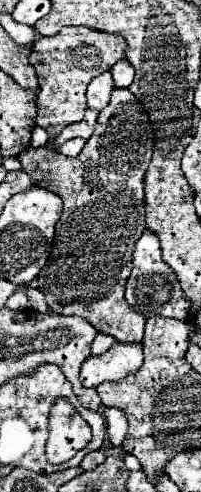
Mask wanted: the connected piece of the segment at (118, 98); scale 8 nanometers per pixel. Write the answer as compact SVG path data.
M113 89L111 93L111 101L109 105L99 113L99 119L97 119L97 127L91 135L91 139L85 143L83 151L77 155L77 157L65 157L61 155L59 151L51 151L51 149L45 149L45 147L39 147L39 149L33 149L33 147L27 147L21 155L19 155L19 161L23 165L23 171L27 171L33 179L33 185L37 187L45 187L53 193L57 193L61 199L63 199L63 213L61 213L61 219L57 221L57 229L55 229L55 241L53 241L53 247L51 247L51 257L47 259L45 267L39 271L37 275L37 287L43 291L47 303L49 303L49 315L77 315L77 317L83 317L85 321L89 321L99 333L105 333L105 335L111 335L115 337L119 343L139 343L143 339L143 327L145 327L145 317L135 313L125 297L123 297L123 291L125 291L125 281L127 277L131 275L131 253L135 249L135 243L137 239L143 235L145 231L145 201L143 201L143 177L145 177L145 171L149 167L149 161L151 161L151 155L153 155L153 129L151 129L151 123L149 123L149 117L143 109L143 105L135 99L135 95L129 91L129 89Z

